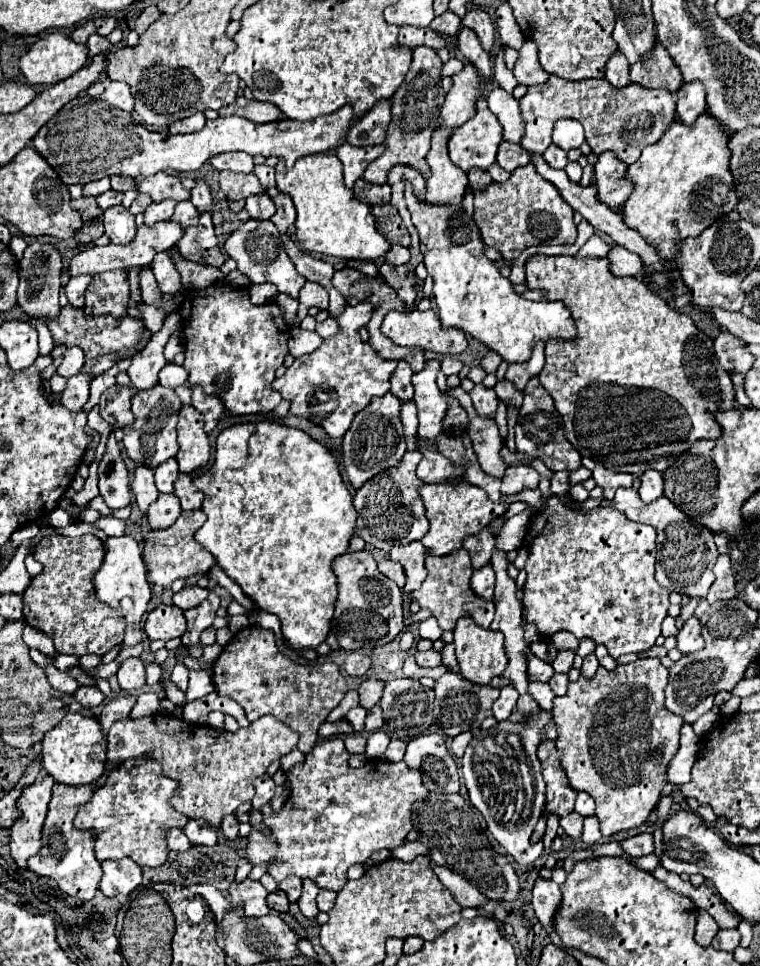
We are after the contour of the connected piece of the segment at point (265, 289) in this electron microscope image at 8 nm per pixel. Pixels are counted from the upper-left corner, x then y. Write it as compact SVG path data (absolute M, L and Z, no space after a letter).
M260 283L260 285L250 285L248 289L250 293L250 301L254 305L262 305L268 301L274 301L278 297L278 289L272 283Z

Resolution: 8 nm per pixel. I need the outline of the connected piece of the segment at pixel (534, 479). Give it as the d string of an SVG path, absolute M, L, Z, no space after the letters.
M518 465L518 467L508 467L502 479L502 493L504 495L518 495L524 489L536 489L540 483L540 475L534 467L528 465Z

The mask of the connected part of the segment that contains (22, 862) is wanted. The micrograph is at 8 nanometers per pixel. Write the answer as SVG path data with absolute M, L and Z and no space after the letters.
M44 773L40 779L36 779L32 785L22 789L22 797L18 799L18 809L22 817L10 827L10 849L12 857L18 863L18 867L26 867L28 857L38 853L42 847L42 825L48 811L48 801L52 797L54 779Z

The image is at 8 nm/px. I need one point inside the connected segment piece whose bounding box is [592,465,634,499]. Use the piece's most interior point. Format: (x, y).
(609, 481)

